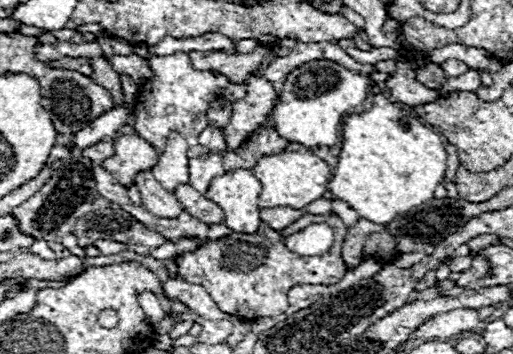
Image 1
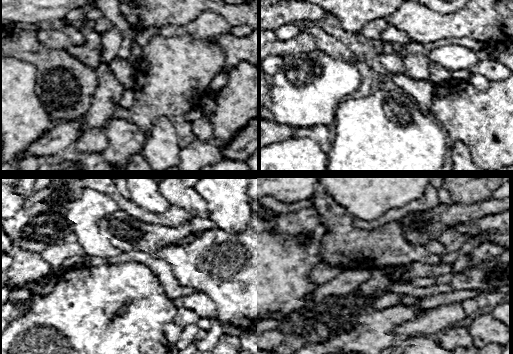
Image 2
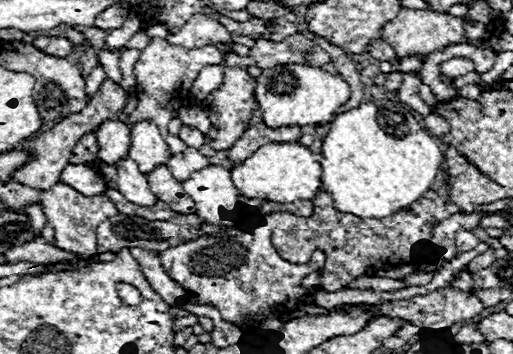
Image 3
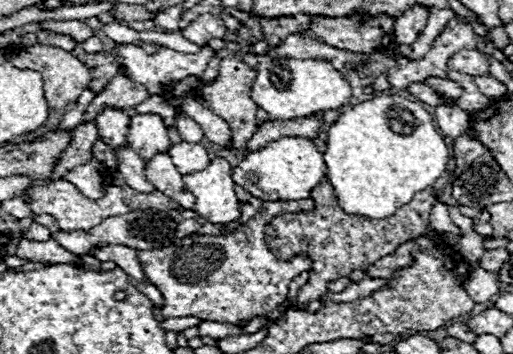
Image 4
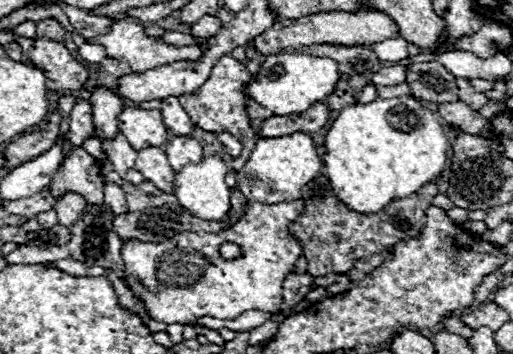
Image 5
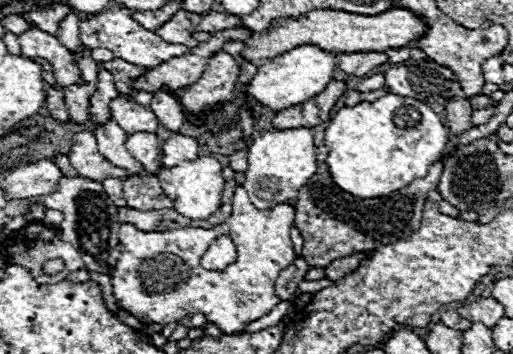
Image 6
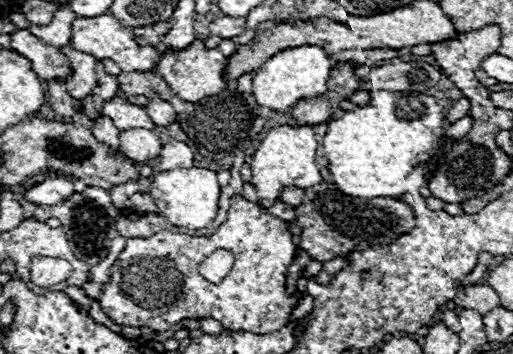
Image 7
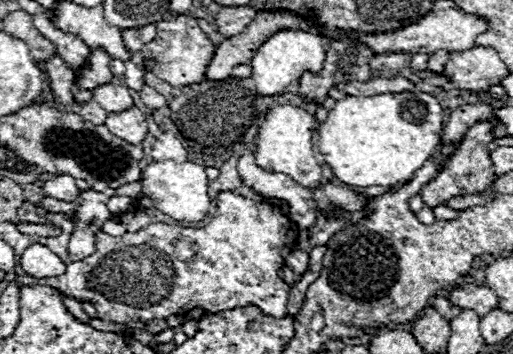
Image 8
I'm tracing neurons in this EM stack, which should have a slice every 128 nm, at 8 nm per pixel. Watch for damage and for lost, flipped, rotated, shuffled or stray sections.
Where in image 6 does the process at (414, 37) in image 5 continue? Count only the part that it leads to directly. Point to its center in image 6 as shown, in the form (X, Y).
(463, 51)

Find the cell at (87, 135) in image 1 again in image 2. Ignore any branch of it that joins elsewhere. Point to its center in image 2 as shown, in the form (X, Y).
(53, 141)

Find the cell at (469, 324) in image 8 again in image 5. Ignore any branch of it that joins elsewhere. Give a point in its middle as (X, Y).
(485, 350)

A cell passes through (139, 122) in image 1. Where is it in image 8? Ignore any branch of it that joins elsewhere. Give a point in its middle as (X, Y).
(89, 23)

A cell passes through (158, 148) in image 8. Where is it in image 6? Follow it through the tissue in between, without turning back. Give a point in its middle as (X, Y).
(179, 148)

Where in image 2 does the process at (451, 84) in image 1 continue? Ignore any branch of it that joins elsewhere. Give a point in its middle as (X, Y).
(495, 72)

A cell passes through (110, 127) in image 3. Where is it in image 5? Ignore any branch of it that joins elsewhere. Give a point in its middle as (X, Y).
(107, 105)

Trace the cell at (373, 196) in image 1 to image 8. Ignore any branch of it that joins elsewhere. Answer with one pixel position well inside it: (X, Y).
(367, 143)

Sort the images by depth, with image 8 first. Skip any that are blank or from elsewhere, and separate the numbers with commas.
8, 7, 6, 5, 4, 3, 2, 1

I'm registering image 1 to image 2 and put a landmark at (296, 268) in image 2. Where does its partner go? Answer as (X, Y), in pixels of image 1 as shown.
(306, 270)

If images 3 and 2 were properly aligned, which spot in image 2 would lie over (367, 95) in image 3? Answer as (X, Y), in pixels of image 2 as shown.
(373, 84)

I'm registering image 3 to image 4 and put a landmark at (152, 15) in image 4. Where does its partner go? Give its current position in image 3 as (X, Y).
(145, 17)

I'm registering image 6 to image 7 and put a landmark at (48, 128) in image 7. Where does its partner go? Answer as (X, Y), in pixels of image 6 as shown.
(46, 121)

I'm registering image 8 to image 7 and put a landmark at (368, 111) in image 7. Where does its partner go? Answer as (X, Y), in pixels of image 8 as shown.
(366, 104)

